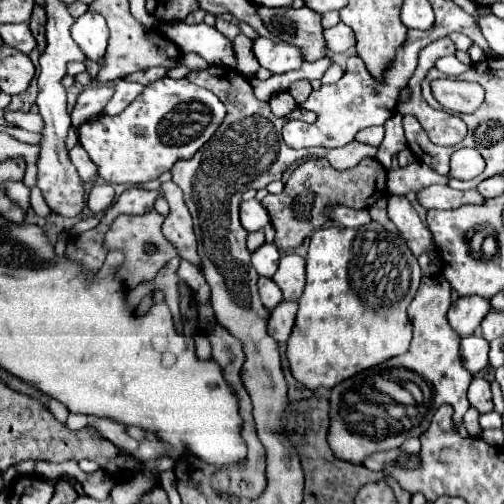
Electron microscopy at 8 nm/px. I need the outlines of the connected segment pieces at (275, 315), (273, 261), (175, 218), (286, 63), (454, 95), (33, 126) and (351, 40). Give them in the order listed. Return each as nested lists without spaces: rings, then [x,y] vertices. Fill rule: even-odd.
[[[281,301],[271,311],[267,331],[277,343],[285,343],[289,339],[293,323],[295,323],[295,315],[297,315],[297,303],[293,303],[293,301]]]
[[[265,243],[263,247],[259,247],[253,253],[253,263],[255,263],[257,273],[263,275],[263,277],[273,277],[275,271],[277,271],[279,257],[281,257],[281,253],[273,243]]]
[[[173,181],[161,183],[161,195],[169,203],[169,215],[163,223],[163,235],[177,247],[179,255],[193,265],[201,265],[201,259],[197,255],[197,239],[193,235],[193,221],[191,213],[187,211],[187,205],[183,201],[183,191]]]
[[[265,37],[253,41],[253,55],[261,63],[261,67],[269,69],[273,75],[299,69],[305,63],[299,47],[291,47],[287,43],[273,43]]]
[[[435,79],[433,97],[451,113],[471,113],[483,103],[483,87],[479,83],[459,79]],[[445,95],[445,99],[439,99]]]
[[[5,111],[7,123],[33,131],[33,133],[41,133],[43,129],[43,119],[39,113],[31,113],[31,111]]]
[[[337,23],[335,27],[325,29],[323,37],[325,37],[327,49],[335,51],[335,53],[345,53],[355,45],[355,35],[345,23]]]

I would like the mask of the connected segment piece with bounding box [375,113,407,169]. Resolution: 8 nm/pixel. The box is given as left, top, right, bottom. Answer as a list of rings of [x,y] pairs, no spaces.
[[[395,115],[391,117],[383,127],[385,127],[385,139],[383,143],[379,145],[379,151],[377,151],[377,157],[385,169],[391,169],[391,159],[393,155],[397,155],[399,151],[407,149],[407,143],[405,143],[405,135],[403,135],[403,125],[401,125],[401,119],[403,115]]]

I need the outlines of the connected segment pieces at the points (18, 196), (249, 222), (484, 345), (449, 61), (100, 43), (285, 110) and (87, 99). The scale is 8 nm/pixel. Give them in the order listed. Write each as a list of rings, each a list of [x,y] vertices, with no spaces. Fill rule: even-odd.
[[[11,181],[11,183],[3,183],[3,189],[7,191],[7,195],[23,209],[29,209],[29,193],[31,189],[23,183],[23,181]]]
[[[257,199],[241,203],[241,225],[247,231],[259,231],[267,223],[269,223],[269,213],[265,211],[265,207]]]
[[[469,335],[461,339],[461,357],[463,365],[471,375],[477,375],[481,369],[489,365],[489,341],[485,341],[481,335]]]
[[[441,57],[437,63],[435,63],[435,67],[439,69],[439,71],[443,71],[445,75],[461,75],[461,73],[465,73],[471,65],[463,65],[457,57]]]
[[[87,11],[83,13],[77,21],[75,27],[71,27],[71,35],[79,49],[83,51],[87,61],[97,63],[107,49],[107,39],[109,39],[109,29],[103,19],[103,15]]]
[[[289,91],[275,95],[275,97],[269,101],[269,105],[271,105],[271,111],[273,111],[277,117],[287,117],[291,111],[295,111],[295,109],[299,107],[299,105],[295,103],[295,99],[291,97]]]
[[[87,87],[79,99],[77,99],[77,105],[73,107],[73,113],[71,113],[71,123],[75,129],[79,129],[81,123],[85,123],[91,115],[97,115],[103,111],[103,107],[107,105],[107,101],[111,99],[113,95],[113,87]]]

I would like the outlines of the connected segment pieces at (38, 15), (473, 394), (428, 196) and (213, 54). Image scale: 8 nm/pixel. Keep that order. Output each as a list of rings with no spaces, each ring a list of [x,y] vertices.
[[[35,5],[31,21],[29,21],[29,27],[31,27],[31,33],[33,33],[35,41],[37,41],[37,49],[39,51],[43,51],[43,47],[45,47],[45,21],[47,21],[45,9],[41,5]]]
[[[475,377],[469,385],[469,403],[479,411],[479,413],[487,413],[493,411],[493,399],[491,399],[491,387],[489,381],[485,381],[483,377]]]
[[[431,185],[417,191],[417,201],[425,209],[457,209],[466,204],[481,205],[484,198],[476,189],[455,191],[449,185]]]
[[[185,21],[181,23],[159,23],[161,31],[183,51],[195,51],[199,53],[209,65],[223,65],[235,69],[235,53],[233,43],[219,35],[215,27],[209,27],[205,23],[189,25]]]

